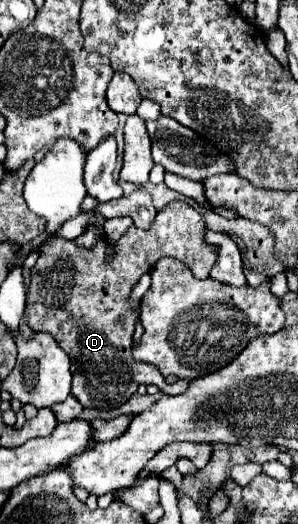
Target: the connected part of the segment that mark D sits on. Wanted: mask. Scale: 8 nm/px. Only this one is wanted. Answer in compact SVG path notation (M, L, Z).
M175 200L157 212L151 230L141 230L137 226L127 228L115 244L111 262L105 262L105 252L109 248L105 240L93 250L79 248L73 240L65 238L53 238L45 244L33 266L25 312L29 316L29 326L35 332L57 336L61 348L71 356L71 396L85 408L117 408L137 392L139 384L155 384L167 394L181 394L187 390L187 380L179 380L175 386L167 384L153 364L139 362L131 356L131 338L139 320L139 310L131 306L129 296L139 278L165 256L181 260L197 278L209 278L217 252L215 246L203 240L203 232L203 216L189 204Z

